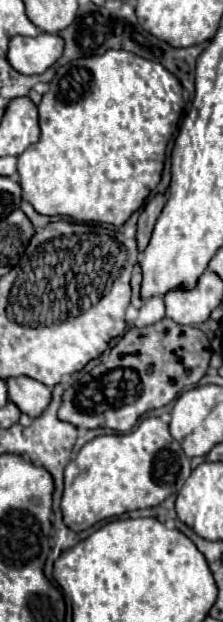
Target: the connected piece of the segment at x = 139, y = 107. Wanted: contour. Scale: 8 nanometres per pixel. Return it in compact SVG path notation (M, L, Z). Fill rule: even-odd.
M109 49L105 55L95 57L83 57L77 61L71 61L65 67L59 67L53 81L49 83L49 91L43 95L43 101L39 103L39 127L41 137L35 145L31 145L27 151L19 155L19 183L23 189L23 199L29 201L37 213L41 215L65 215L79 223L111 223L111 225L123 225L147 199L147 195L157 187L161 181L161 171L165 165L165 152L169 139L178 130L180 120L184 116L183 87L177 81L175 75L171 75L161 63L147 61L139 55L133 55L129 51L113 51Z

